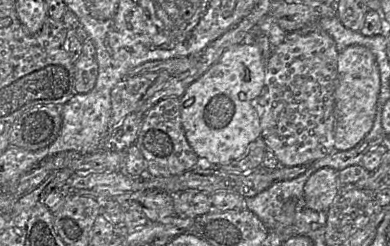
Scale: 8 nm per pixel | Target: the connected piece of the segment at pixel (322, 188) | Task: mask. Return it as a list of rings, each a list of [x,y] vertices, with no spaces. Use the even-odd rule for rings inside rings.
[[[324,167],[313,173],[304,185],[304,204],[311,210],[327,211],[339,193],[338,172]]]

